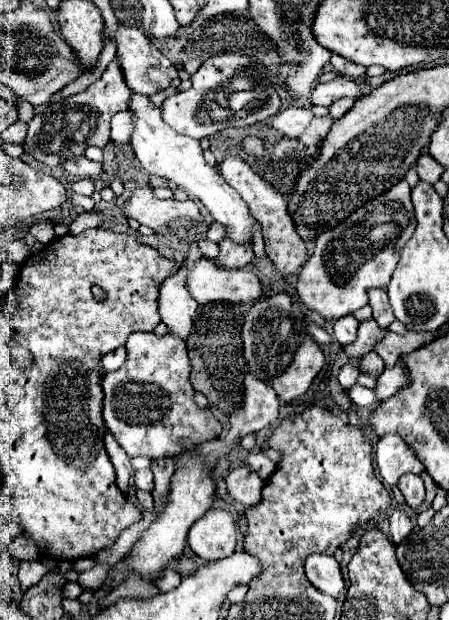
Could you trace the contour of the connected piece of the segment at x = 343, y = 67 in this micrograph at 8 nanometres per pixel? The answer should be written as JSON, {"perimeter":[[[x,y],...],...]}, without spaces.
{"perimeter":[[[332,55],[330,65],[332,65],[332,69],[338,75],[344,75],[344,77],[350,77],[350,79],[358,79],[358,77],[362,77],[366,73],[366,67],[364,65],[356,65],[356,63],[340,57],[340,55]]]}

